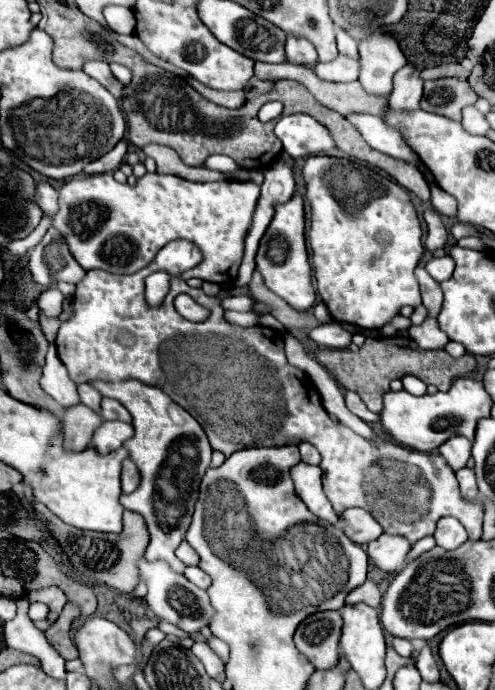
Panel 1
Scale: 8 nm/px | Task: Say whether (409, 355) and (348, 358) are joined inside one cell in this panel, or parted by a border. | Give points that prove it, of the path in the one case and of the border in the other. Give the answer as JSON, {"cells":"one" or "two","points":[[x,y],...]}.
{"cells":"one","points":[[382,371]]}

